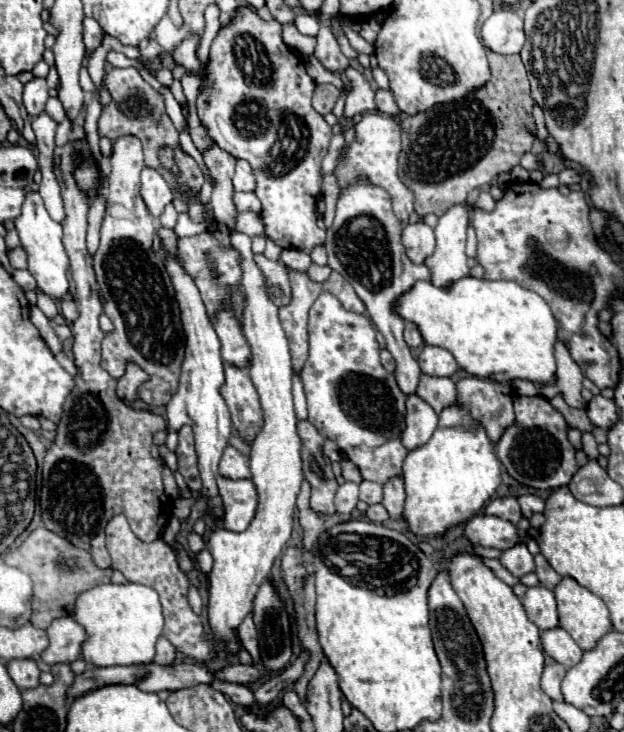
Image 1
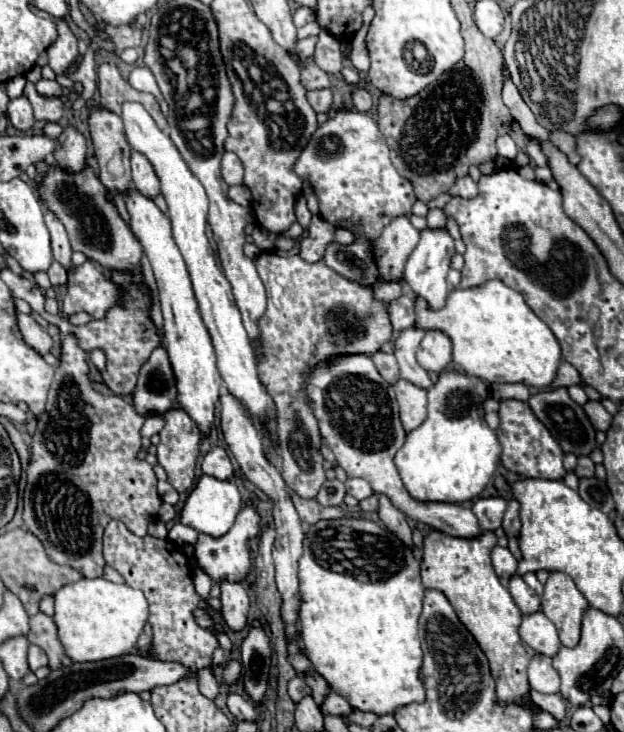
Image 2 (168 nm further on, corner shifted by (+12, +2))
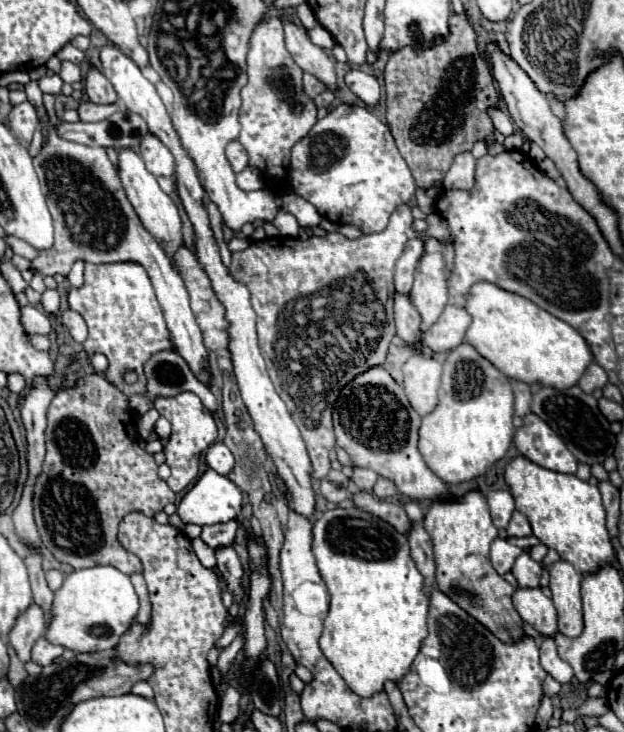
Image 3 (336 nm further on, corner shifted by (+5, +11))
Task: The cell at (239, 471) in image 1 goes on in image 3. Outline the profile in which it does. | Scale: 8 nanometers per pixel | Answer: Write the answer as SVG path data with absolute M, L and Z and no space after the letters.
M213 443L209 449L207 449L207 465L217 471L219 475L227 475L231 469L233 469L233 455L231 451L223 445L223 443Z

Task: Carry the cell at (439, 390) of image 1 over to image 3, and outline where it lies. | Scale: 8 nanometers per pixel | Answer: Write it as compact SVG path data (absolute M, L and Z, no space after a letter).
M395 291L395 323L397 323L397 335L403 341L411 343L413 347L417 343L415 333L419 333L419 313L409 301L409 297L397 291Z

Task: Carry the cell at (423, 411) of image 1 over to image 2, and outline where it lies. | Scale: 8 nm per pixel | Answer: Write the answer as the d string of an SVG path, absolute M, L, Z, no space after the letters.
M402 378L394 384L394 390L400 406L400 420L404 432L408 434L414 428L418 428L426 418L426 390L420 390L418 386L404 382Z

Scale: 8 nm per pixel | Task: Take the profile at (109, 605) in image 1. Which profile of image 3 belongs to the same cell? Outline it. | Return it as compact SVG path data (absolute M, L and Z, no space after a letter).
M111 565L77 569L65 575L63 585L55 591L45 639L75 653L109 651L119 643L119 637L135 621L137 609L139 599L129 575Z

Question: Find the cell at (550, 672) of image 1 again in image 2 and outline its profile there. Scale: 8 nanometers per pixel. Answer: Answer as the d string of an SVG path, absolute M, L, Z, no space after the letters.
M536 654L528 666L528 682L532 690L538 690L542 694L556 694L560 686L560 678L552 668L552 658Z

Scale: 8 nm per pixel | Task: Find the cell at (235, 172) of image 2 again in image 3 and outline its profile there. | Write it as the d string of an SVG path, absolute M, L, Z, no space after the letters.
M231 141L227 145L227 149L225 149L225 155L227 155L227 159L229 159L229 163L231 163L231 167L233 167L235 173L243 171L249 165L247 153L245 153L245 149L243 149L243 145L239 141Z

